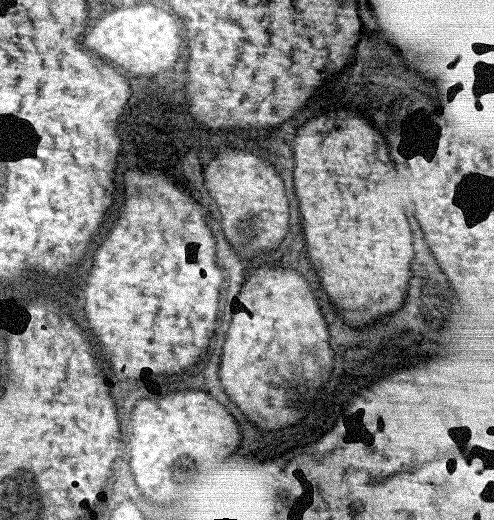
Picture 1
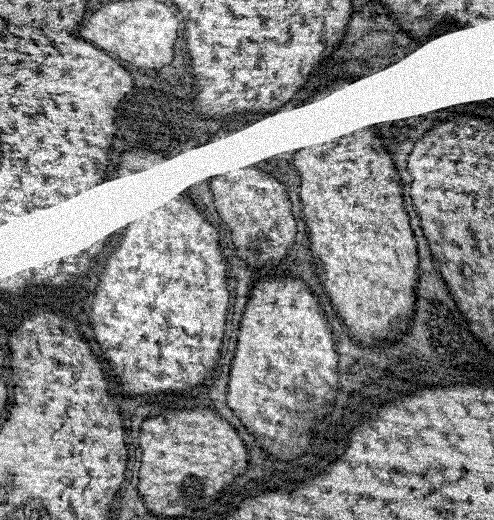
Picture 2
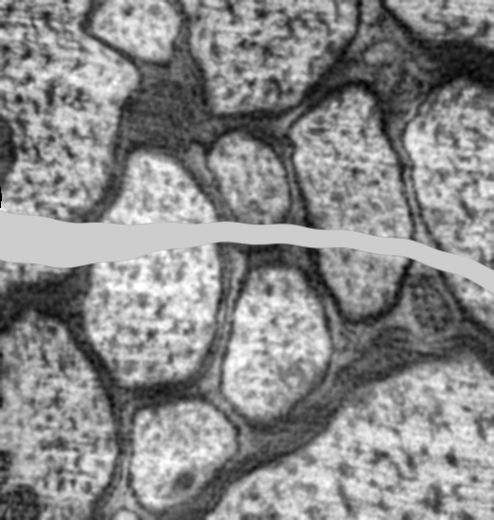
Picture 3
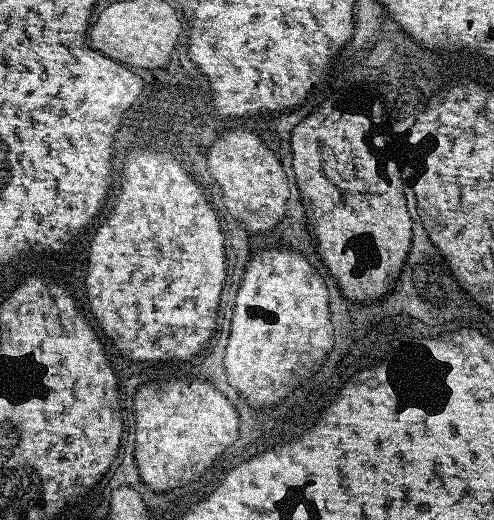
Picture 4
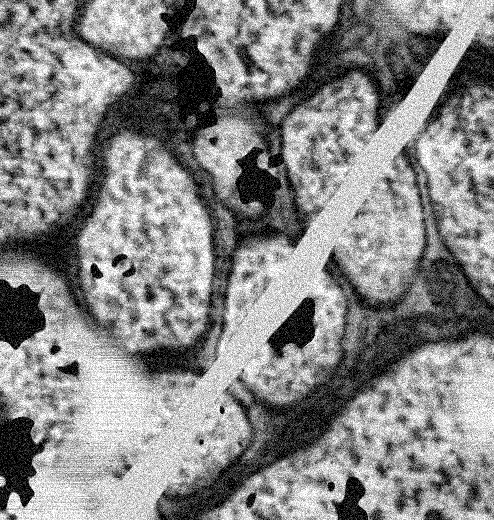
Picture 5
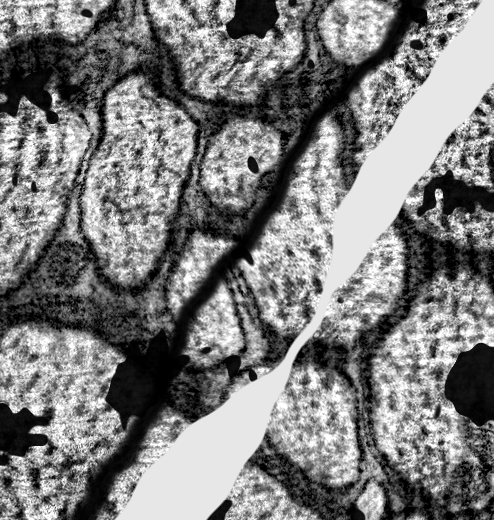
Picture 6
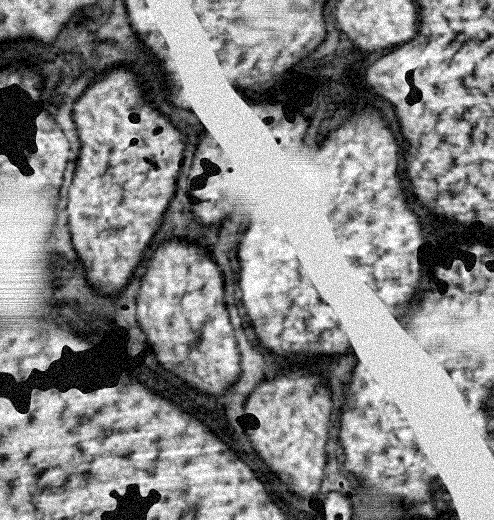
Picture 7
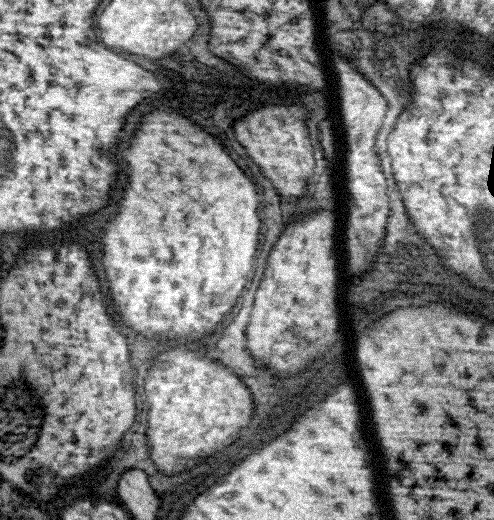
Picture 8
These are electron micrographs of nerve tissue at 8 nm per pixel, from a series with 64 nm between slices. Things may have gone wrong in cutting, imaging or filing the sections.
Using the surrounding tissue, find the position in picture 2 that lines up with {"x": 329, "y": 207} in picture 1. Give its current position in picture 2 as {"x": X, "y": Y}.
{"x": 335, "y": 225}

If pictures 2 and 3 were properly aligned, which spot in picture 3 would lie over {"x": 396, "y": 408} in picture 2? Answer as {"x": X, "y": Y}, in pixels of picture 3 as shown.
{"x": 384, "y": 391}

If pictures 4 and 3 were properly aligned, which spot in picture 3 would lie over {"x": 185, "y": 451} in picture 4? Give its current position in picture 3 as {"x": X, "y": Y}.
{"x": 183, "y": 466}

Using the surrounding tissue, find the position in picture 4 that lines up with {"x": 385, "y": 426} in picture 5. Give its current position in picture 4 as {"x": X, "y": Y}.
{"x": 372, "y": 417}

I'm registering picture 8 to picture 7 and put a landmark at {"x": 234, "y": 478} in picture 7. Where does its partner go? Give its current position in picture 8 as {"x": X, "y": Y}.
{"x": 275, "y": 471}

